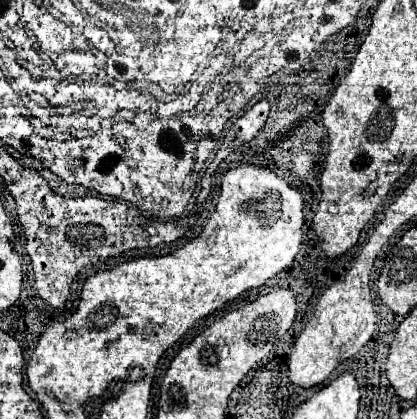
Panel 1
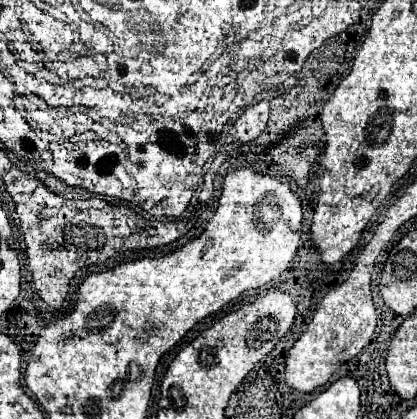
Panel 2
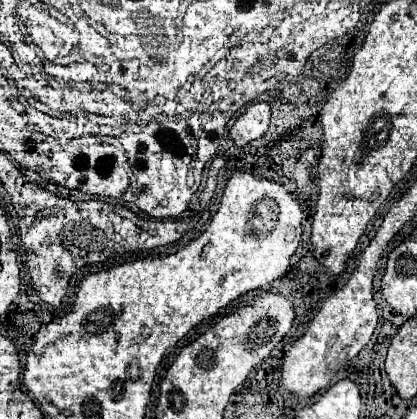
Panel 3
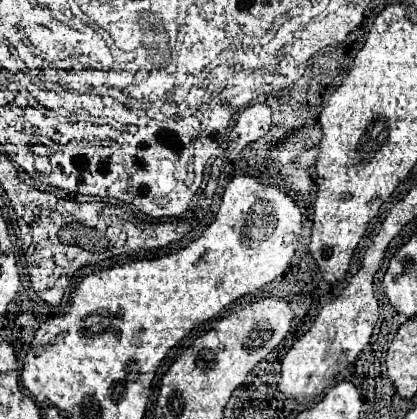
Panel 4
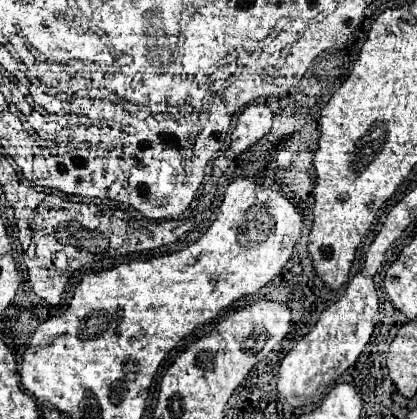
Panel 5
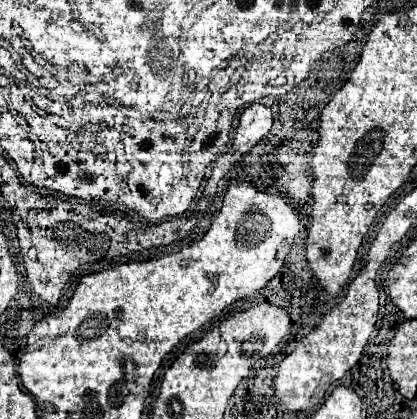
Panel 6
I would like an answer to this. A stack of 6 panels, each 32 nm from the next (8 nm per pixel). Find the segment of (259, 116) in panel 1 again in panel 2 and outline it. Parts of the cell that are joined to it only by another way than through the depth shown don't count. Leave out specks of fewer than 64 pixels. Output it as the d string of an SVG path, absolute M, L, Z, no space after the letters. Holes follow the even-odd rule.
M266 100L246 108L246 112L234 122L232 136L240 142L250 142L250 140L258 138L266 128L268 114L270 114L270 106Z

